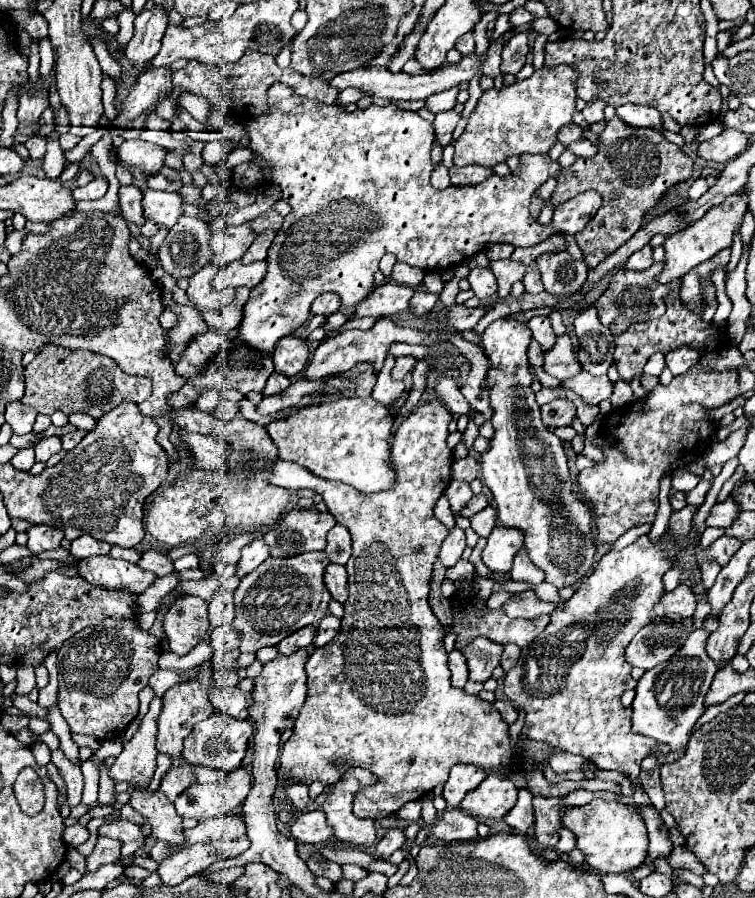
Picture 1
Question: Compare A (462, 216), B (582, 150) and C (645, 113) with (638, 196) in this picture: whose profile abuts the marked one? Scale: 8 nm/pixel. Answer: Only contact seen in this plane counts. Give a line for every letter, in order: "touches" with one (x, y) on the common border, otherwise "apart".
A: touches (581, 193)
B: touches (589, 157)
C: touches (632, 125)

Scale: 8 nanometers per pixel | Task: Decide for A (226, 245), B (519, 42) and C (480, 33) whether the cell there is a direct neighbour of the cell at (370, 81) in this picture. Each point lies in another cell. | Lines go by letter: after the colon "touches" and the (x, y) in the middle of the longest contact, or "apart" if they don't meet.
A: apart
B: touches (502, 52)
C: touches (484, 52)

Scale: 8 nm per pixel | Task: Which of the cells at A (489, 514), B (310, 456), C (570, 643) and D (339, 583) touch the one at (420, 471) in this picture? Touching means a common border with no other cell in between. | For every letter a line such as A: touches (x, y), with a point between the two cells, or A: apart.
A: apart
B: touches (347, 483)
C: touches (542, 741)
D: touches (347, 583)

